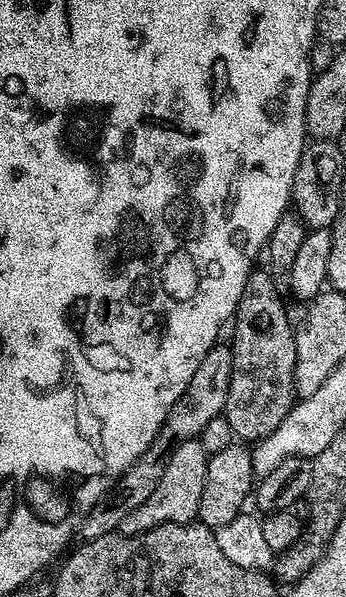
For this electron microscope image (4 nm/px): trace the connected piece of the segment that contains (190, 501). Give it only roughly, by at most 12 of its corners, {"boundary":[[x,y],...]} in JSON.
{"boundary":[[179,444],[146,503],[120,533],[192,523],[203,500],[209,455]]}

